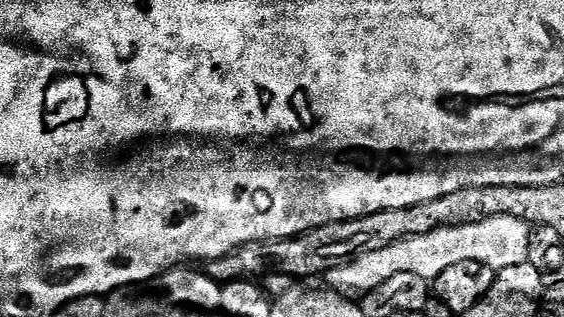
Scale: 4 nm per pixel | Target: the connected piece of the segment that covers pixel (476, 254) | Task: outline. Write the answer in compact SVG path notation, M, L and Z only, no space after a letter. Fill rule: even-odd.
M498 214L492 218L480 218L478 222L466 222L460 226L439 226L436 230L397 240L385 248L377 248L373 252L359 254L349 262L340 262L338 266L327 271L325 282L341 297L359 300L373 288L385 284L385 280L389 280L389 276L397 276L397 272L413 272L422 278L434 280L438 278L441 272L445 272L445 268L457 264L461 260L482 262L496 271L500 271L513 264L527 261L531 232L532 227L528 223L524 222L522 218L515 218L512 214Z

